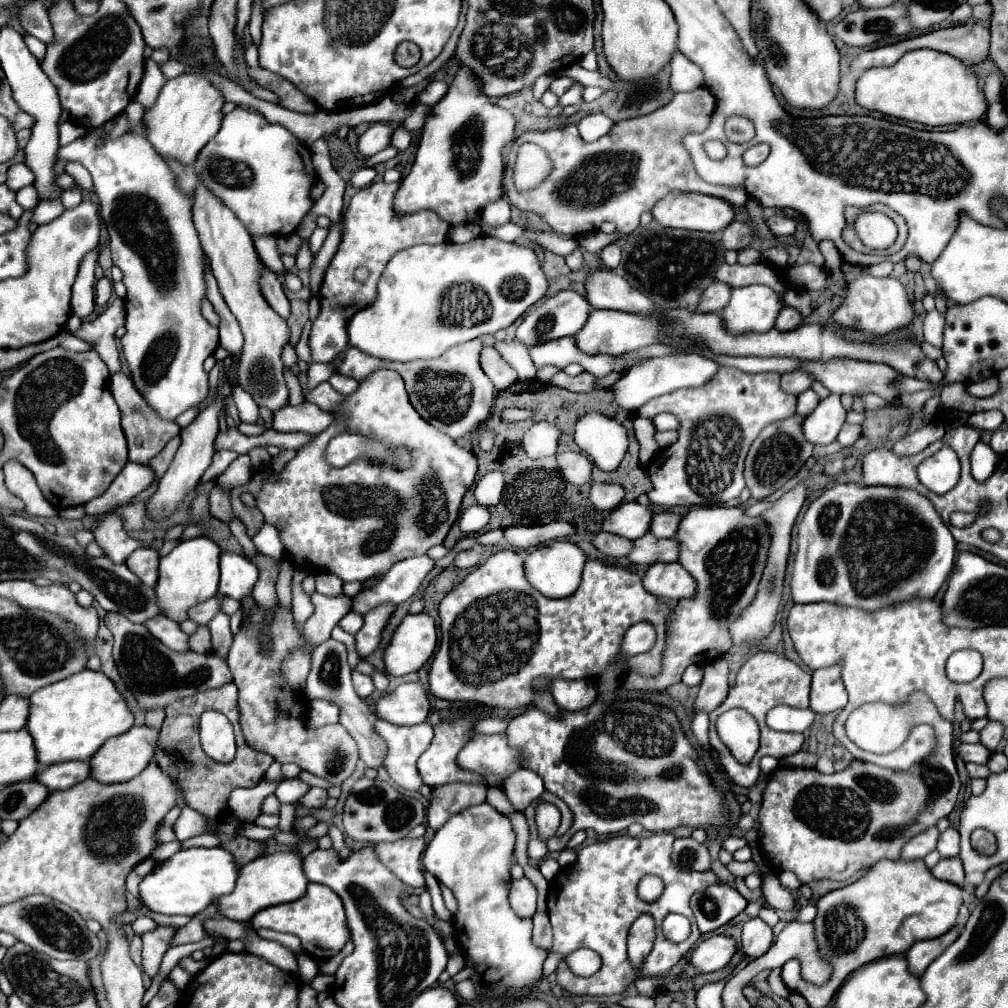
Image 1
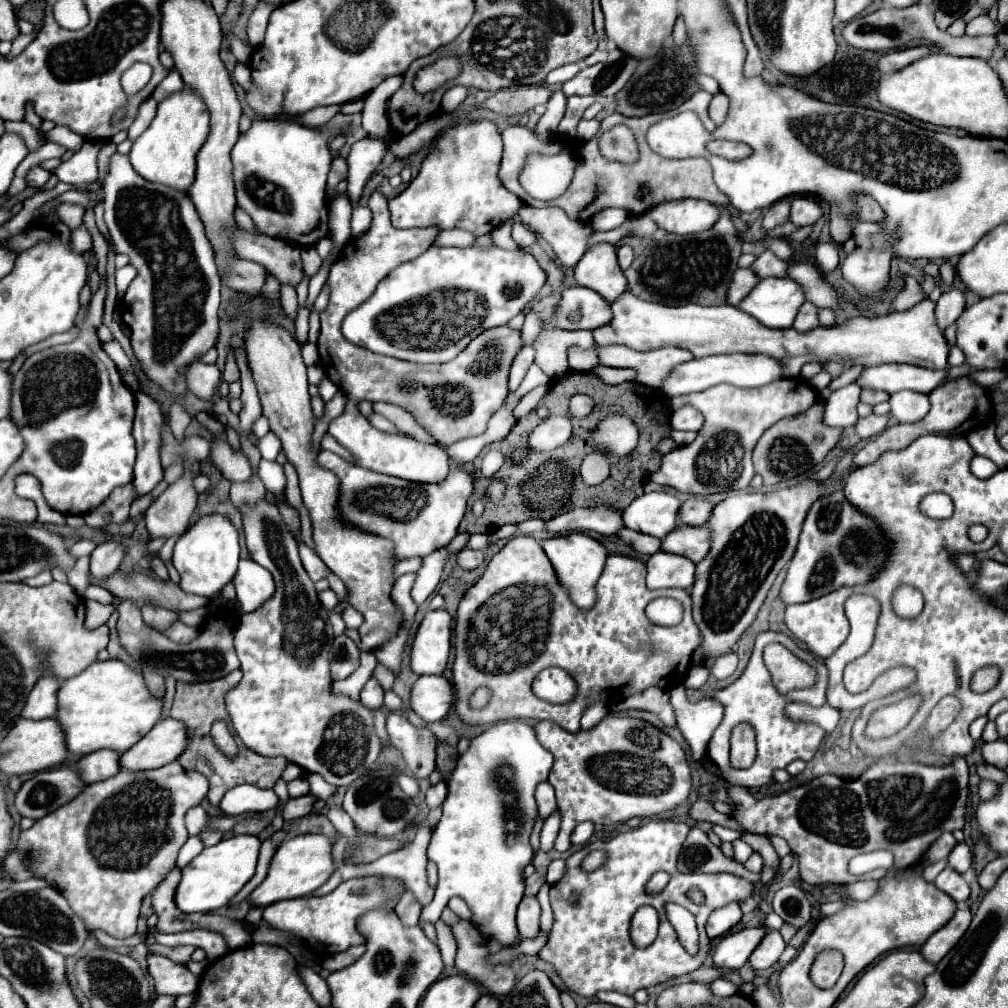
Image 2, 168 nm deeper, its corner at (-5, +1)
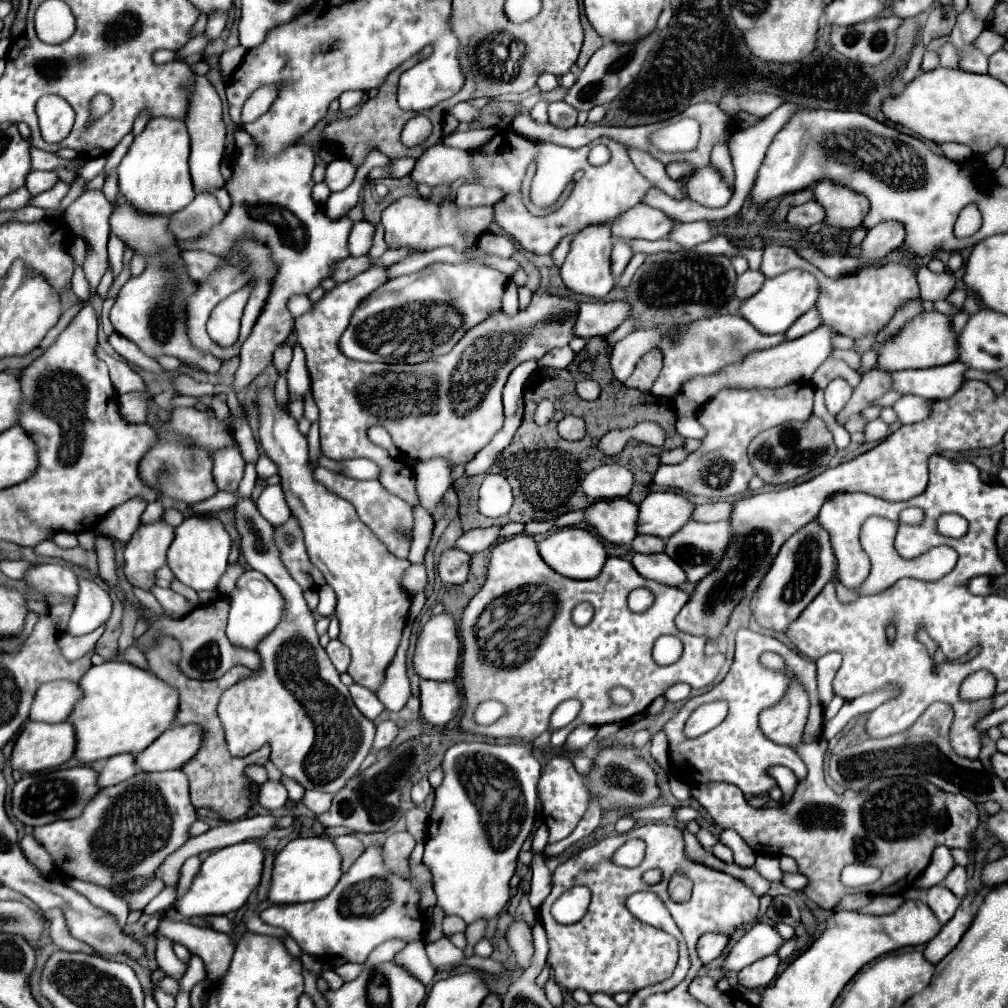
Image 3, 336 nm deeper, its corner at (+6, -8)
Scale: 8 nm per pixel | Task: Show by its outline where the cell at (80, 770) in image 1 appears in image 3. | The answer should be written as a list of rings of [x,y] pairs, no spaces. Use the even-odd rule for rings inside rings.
[[[116,754],[116,756],[108,758],[106,764],[100,768],[98,786],[100,788],[114,786],[114,784],[120,784],[120,782],[132,778],[134,774],[136,774],[134,756],[132,754]]]

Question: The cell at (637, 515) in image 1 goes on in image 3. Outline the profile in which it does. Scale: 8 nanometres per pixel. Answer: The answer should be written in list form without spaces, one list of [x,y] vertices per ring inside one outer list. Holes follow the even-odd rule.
[[[652,492],[638,510],[638,534],[670,538],[692,516],[694,504],[676,492]]]

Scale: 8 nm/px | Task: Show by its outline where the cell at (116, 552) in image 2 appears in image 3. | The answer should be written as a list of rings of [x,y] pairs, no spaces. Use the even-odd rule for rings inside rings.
[[[78,578],[78,596],[74,604],[74,612],[68,622],[68,634],[82,636],[92,630],[96,630],[100,624],[104,624],[110,618],[112,600],[108,592],[98,586],[90,578]]]

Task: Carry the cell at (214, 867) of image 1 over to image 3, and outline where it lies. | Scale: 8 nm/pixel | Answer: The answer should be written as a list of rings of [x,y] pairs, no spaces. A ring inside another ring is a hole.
[[[240,842],[240,844],[232,844],[232,846],[212,852],[202,862],[188,892],[176,900],[174,908],[184,918],[226,916],[228,912],[238,910],[240,906],[246,904],[250,892],[258,886],[260,876],[262,876],[262,862],[264,862],[262,846],[258,846],[256,842]]]

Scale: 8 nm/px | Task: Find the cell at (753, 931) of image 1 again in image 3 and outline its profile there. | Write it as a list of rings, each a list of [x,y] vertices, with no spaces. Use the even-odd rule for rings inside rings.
[[[776,954],[764,956],[762,960],[756,960],[754,964],[742,968],[738,972],[738,980],[742,986],[748,986],[748,988],[764,988],[774,980],[778,964],[780,964],[780,958]]]

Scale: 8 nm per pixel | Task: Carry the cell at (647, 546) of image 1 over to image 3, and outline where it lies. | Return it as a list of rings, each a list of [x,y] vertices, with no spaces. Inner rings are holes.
[[[690,520],[682,530],[678,530],[674,536],[666,540],[666,554],[672,556],[682,566],[690,582],[696,582],[696,580],[702,580],[708,572],[712,572],[714,566],[718,566],[728,542],[730,542],[730,522],[728,520],[710,522],[710,524]]]

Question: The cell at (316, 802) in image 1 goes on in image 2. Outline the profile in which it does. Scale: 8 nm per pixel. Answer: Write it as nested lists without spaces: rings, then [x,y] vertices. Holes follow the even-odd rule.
[[[305,795],[305,797],[297,797],[297,799],[289,799],[283,809],[281,809],[281,815],[285,821],[295,821],[299,817],[305,817],[311,813],[311,807],[313,807],[313,797],[311,795]]]

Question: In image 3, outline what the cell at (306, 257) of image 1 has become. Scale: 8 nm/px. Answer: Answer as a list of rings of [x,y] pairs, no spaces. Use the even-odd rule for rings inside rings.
[[[292,330],[292,336],[294,336],[294,358],[288,368],[288,388],[292,388],[292,392],[304,396],[306,390],[310,388],[310,376],[308,376],[308,368],[306,368],[306,360],[304,360],[304,350],[296,338],[296,330]]]

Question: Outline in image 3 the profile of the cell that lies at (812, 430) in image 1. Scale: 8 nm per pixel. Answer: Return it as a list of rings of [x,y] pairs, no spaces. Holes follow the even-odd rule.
[[[836,378],[826,386],[826,408],[832,416],[836,416],[846,402],[852,396],[852,388],[848,386],[848,382],[844,378]]]

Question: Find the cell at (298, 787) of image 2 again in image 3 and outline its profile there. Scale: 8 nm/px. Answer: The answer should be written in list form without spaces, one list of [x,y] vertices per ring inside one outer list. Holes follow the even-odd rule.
[[[266,782],[264,786],[260,786],[260,792],[258,792],[258,802],[268,808],[268,810],[276,810],[280,806],[284,806],[288,800],[288,792],[284,788],[284,784],[280,782]]]

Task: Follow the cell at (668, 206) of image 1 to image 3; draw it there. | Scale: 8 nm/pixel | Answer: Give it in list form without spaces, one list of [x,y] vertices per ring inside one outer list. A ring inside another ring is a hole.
[[[638,204],[626,210],[622,216],[618,216],[610,226],[612,236],[620,240],[632,240],[632,238],[662,240],[678,226],[678,222],[658,208]]]

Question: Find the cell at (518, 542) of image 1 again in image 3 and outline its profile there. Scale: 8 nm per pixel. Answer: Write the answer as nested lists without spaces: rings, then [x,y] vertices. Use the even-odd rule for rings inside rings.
[[[616,498],[600,500],[584,510],[584,522],[606,542],[630,544],[636,538],[638,504]]]

